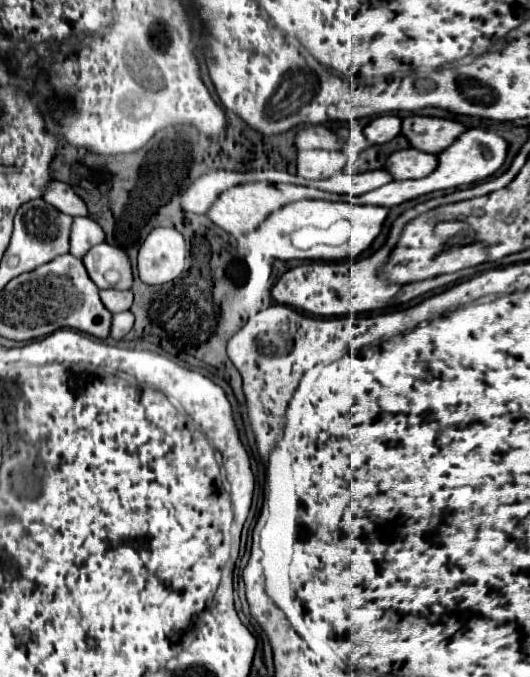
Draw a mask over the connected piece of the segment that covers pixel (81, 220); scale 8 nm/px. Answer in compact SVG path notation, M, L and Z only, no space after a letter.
M77 216L73 218L73 226L71 226L71 238L69 238L69 252L77 258L83 258L85 252L95 246L101 244L105 240L105 234L101 230L101 226L87 218L87 216Z

